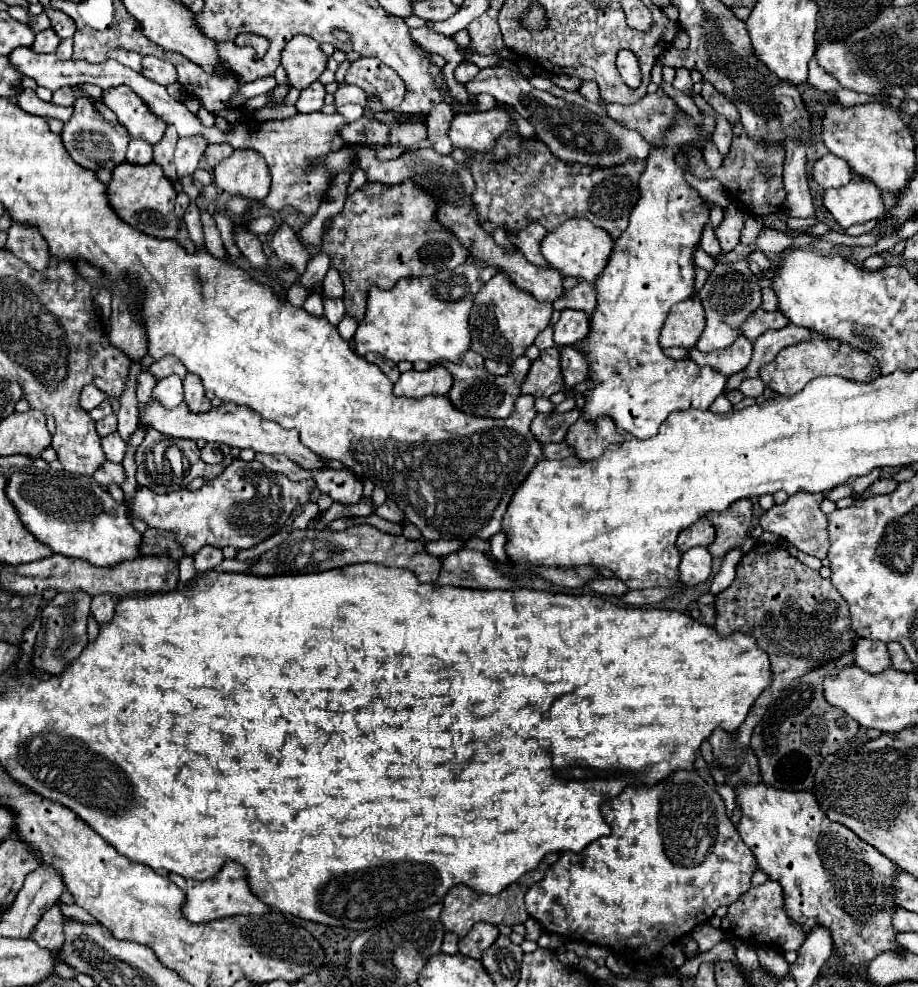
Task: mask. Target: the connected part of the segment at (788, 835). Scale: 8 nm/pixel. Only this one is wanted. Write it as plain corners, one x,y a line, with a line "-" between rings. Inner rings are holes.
759,783
759,785
743,785
735,793
737,793
737,803
741,805
741,811
743,811
743,817
741,817
739,825
737,825
737,831
739,831
741,839
743,839
743,843
753,851
753,855
757,859
757,867
761,871
765,871
771,881
781,883
781,887
783,887
783,909
785,909
785,913
787,913
791,923
803,927
805,933
809,933
817,925
823,925
825,929
829,929
831,937
833,937
835,953
855,969
863,969
871,959
875,959
875,955
881,955
883,951
901,951
899,943
895,941
897,931
891,927
891,907
897,907
895,897
891,895
891,883
895,883
895,875
899,875
899,867
895,863
891,863
885,855
881,855
875,847
865,843
863,839
859,839
851,829
827,819
827,815
823,815
823,811
819,809
819,803
817,803
815,795
809,793
809,791
783,791
783,789
765,787
763,783

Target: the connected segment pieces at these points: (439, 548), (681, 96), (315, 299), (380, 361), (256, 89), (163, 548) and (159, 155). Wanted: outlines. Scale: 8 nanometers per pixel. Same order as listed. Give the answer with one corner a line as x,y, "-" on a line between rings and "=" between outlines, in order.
425,541
425,549
439,557
439,555
447,555
447,553
453,553
453,551
459,551
461,549
461,541
=
661,83
661,87
667,91
667,95
671,95
671,97
677,101
677,105
679,105
687,115
691,115
691,117
695,119
695,123
703,123
703,113
697,109
697,105
693,103
693,99
691,99
689,95
685,95
685,93
673,89
671,83
=
317,291
311,293
311,295
307,297
303,309
307,309
311,315
323,315
323,299
321,299
321,295
319,295
=
369,353
369,355
365,355
365,357
371,359
371,361
375,361
375,363
379,365
379,369
381,369
393,383
399,379
401,373
399,373
399,369
397,369
397,365
395,365
393,361
387,361
387,359
383,359
381,355
373,355
373,353
=
265,77
265,79
259,79
259,81
253,81
253,83
241,83
241,89
237,91
235,99
231,99
237,107
243,105
247,99
259,95
259,93
265,93
265,91
271,91
275,87
275,77
=
147,529
143,533
141,553
143,555
171,555
171,559
177,563
183,559
183,547
175,543
175,535
171,535
171,531
=
167,125
163,139
153,145
153,161
163,167
163,173
171,181
175,181
175,165
173,165
175,143
177,143
177,131
175,131
175,127

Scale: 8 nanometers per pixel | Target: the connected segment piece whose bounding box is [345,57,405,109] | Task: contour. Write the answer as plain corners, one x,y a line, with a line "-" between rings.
361,57
359,61
353,61
345,75
345,83
361,87
369,97
377,97
387,109
399,107
405,95
405,85
399,75
385,63
379,63
379,59

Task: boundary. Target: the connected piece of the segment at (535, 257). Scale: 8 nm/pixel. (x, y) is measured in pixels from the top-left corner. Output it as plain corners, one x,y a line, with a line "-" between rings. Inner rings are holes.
535,223
535,225
525,227
523,231
519,231
519,235
507,235
507,237
509,237
509,241
511,241
513,245
517,245
517,249
519,249
531,263
543,267
543,265
547,265
547,261
543,259
543,255
541,255
541,251
539,251
539,241
545,237
545,233
547,233
547,229
545,229
545,227
539,227
539,225

